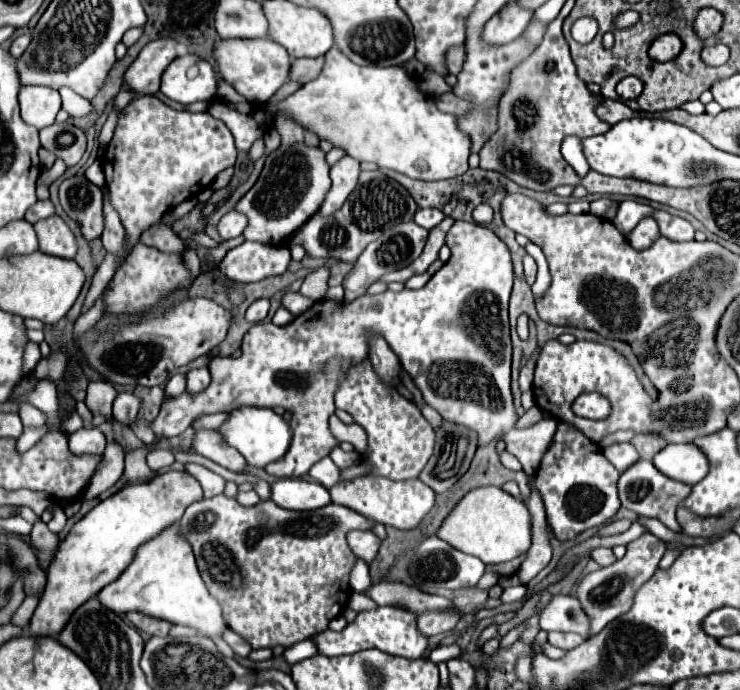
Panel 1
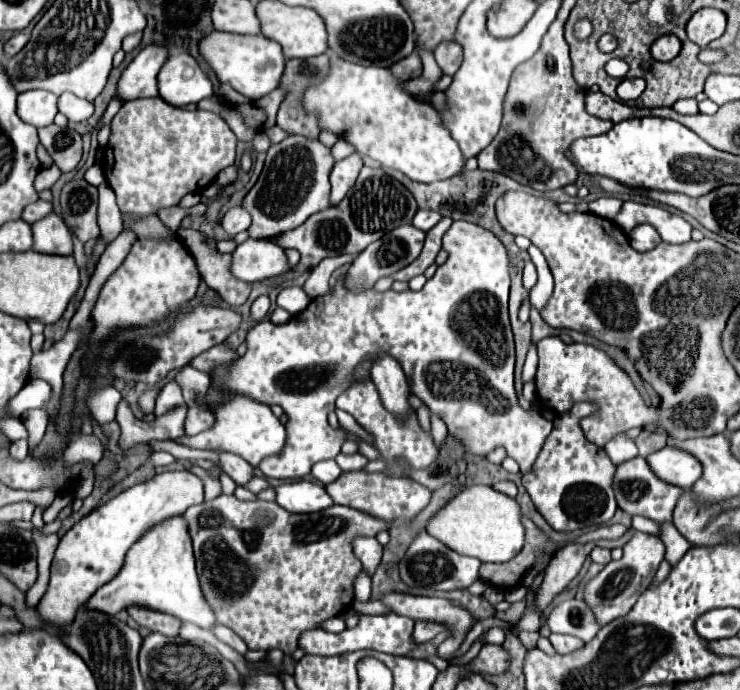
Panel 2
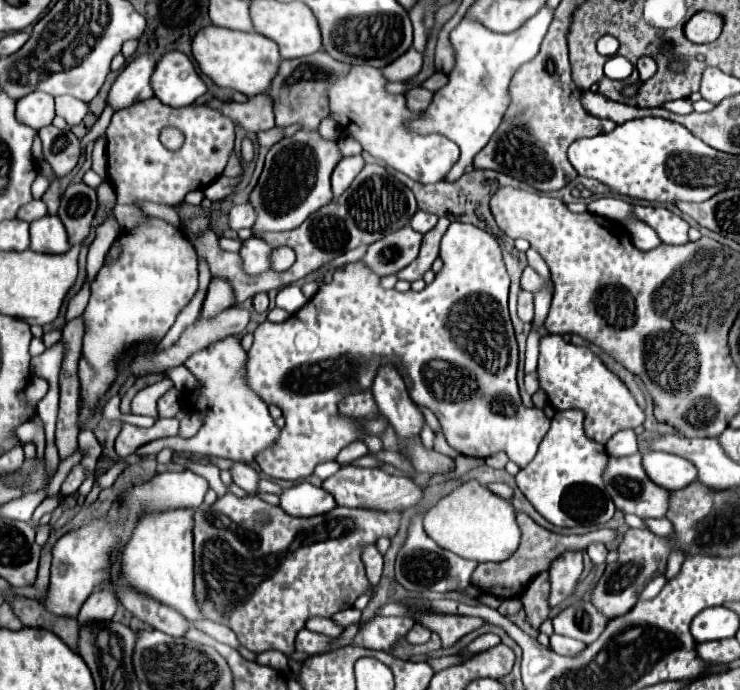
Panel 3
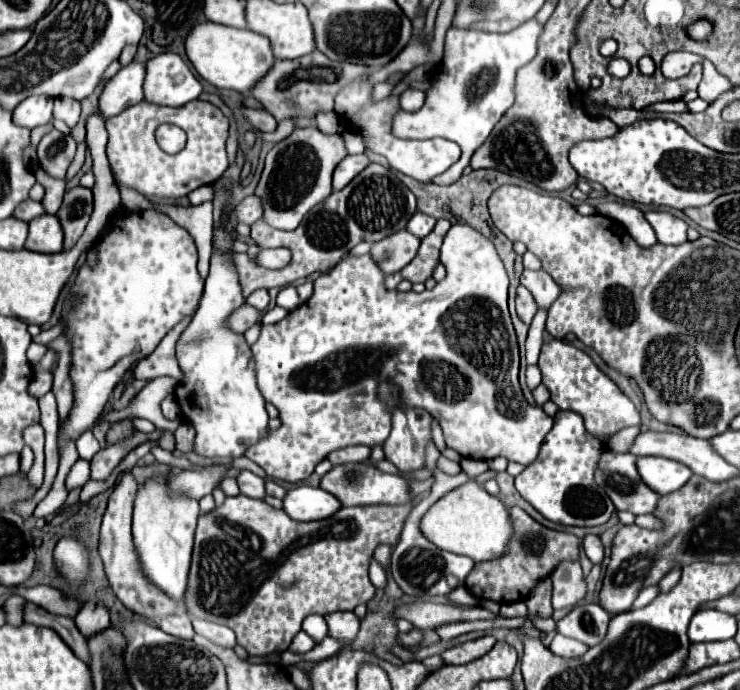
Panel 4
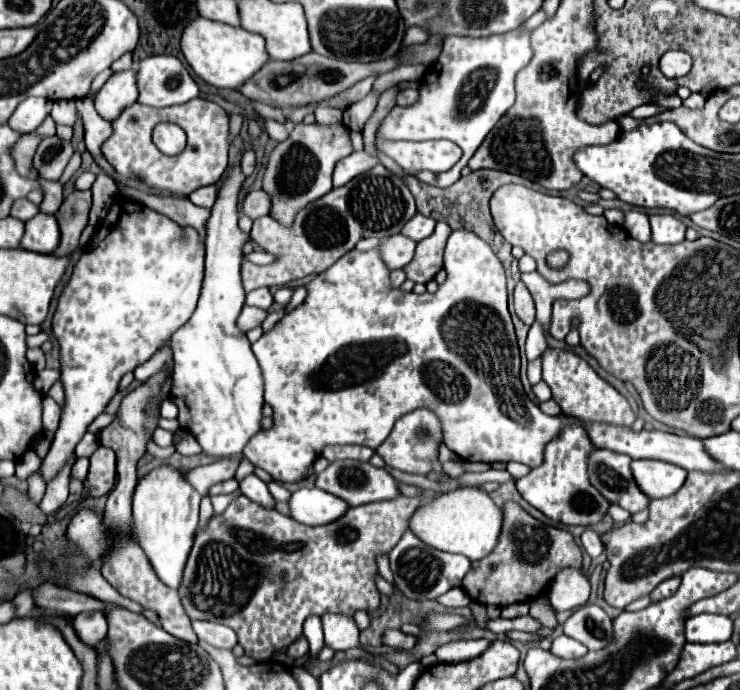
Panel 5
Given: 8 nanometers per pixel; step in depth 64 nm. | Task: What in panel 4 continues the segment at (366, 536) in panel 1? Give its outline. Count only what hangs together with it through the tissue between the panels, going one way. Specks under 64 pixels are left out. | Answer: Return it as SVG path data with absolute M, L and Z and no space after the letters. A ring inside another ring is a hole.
M372 560L372 564L370 564L370 580L378 590L382 590L386 586L386 572L382 570L382 566L376 560Z

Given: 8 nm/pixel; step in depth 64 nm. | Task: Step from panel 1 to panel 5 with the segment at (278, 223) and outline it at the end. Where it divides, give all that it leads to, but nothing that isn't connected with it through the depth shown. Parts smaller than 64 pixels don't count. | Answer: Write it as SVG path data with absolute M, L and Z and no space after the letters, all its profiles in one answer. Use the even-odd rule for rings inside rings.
M344 122L336 124L296 124L288 140L280 142L270 154L262 188L272 196L270 214L280 224L292 224L298 210L312 204L316 198L332 190L332 170L338 160L352 154L350 128Z

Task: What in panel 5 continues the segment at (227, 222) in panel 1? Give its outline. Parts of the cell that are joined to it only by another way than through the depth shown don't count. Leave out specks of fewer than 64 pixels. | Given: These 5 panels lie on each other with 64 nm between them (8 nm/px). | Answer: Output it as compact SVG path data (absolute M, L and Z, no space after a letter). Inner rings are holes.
M252 190L246 198L244 198L244 206L242 212L246 216L250 216L252 220L256 220L258 216L264 216L270 212L270 200L268 200L268 192L264 190Z

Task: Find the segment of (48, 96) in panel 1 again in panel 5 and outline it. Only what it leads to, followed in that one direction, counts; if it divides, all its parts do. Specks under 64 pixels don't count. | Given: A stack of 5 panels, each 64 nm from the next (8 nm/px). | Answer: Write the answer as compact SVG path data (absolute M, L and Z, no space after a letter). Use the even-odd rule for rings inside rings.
M28 98L14 110L14 114L8 120L8 126L16 128L18 132L34 132L42 124L42 120L50 114L50 110L52 110L50 100Z

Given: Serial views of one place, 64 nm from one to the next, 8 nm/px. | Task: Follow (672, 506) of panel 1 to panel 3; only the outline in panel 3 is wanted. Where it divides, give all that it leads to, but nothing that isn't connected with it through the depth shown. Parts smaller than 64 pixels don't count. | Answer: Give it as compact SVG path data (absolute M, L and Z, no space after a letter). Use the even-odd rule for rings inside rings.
M638 452L622 458L610 456L608 468L604 470L604 484L616 508L622 512L640 518L662 518L668 510L668 502L654 502L654 482L646 476Z

